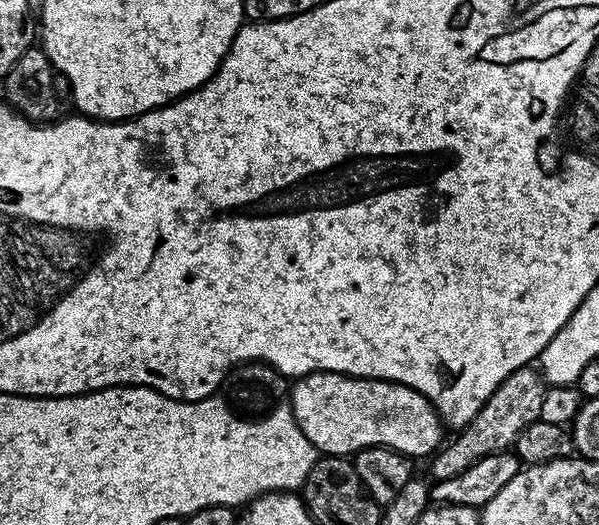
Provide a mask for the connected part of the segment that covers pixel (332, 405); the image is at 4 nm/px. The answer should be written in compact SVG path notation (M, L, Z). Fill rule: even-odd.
M316 371L302 375L287 395L288 406L293 409L293 416L307 433L307 441L315 445L325 457L352 457L365 447L389 447L400 455L418 457L432 456L442 446L441 431L443 424L437 416L437 410L415 389L388 379L358 379L355 375L340 375L334 371Z

